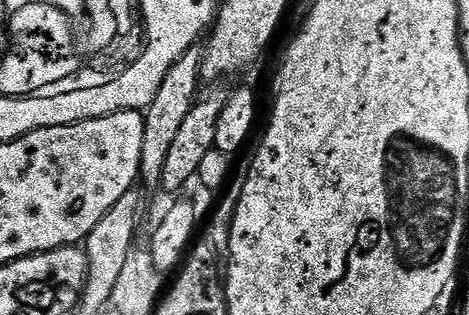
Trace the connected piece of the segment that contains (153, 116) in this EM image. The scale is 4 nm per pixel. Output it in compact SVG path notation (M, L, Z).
M200 44L192 45L175 63L171 63L171 71L163 75L163 83L159 83L159 91L155 91L155 99L144 109L143 123L143 155L141 156L141 171L139 181L142 186L161 184L163 163L167 160L171 142L175 140L181 125L187 120L193 104L197 102L199 90L202 88L201 59L203 49Z

